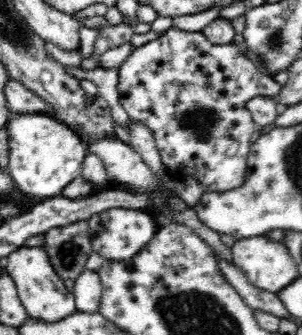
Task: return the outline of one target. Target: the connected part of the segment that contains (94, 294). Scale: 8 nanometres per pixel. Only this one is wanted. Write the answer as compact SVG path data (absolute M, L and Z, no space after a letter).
M83 270L77 277L72 294L76 303L76 309L81 313L97 313L103 284L97 272Z

